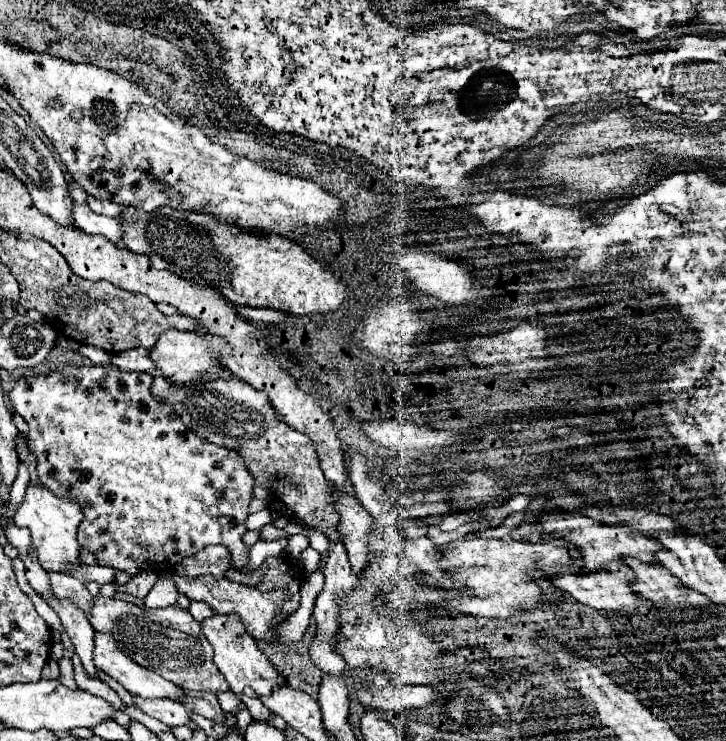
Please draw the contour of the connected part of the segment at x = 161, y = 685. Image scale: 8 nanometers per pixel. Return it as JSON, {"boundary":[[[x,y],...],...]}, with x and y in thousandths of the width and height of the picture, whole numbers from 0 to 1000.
{"boundary":[[[132,853],[129,861],[129,893],[132,901],[146,907],[152,915],[165,920],[179,937],[193,942],[240,942],[240,945],[259,945],[256,934],[242,923],[226,918],[220,910],[207,907],[204,901],[190,899],[179,888],[174,888],[157,869],[152,856]]]}

